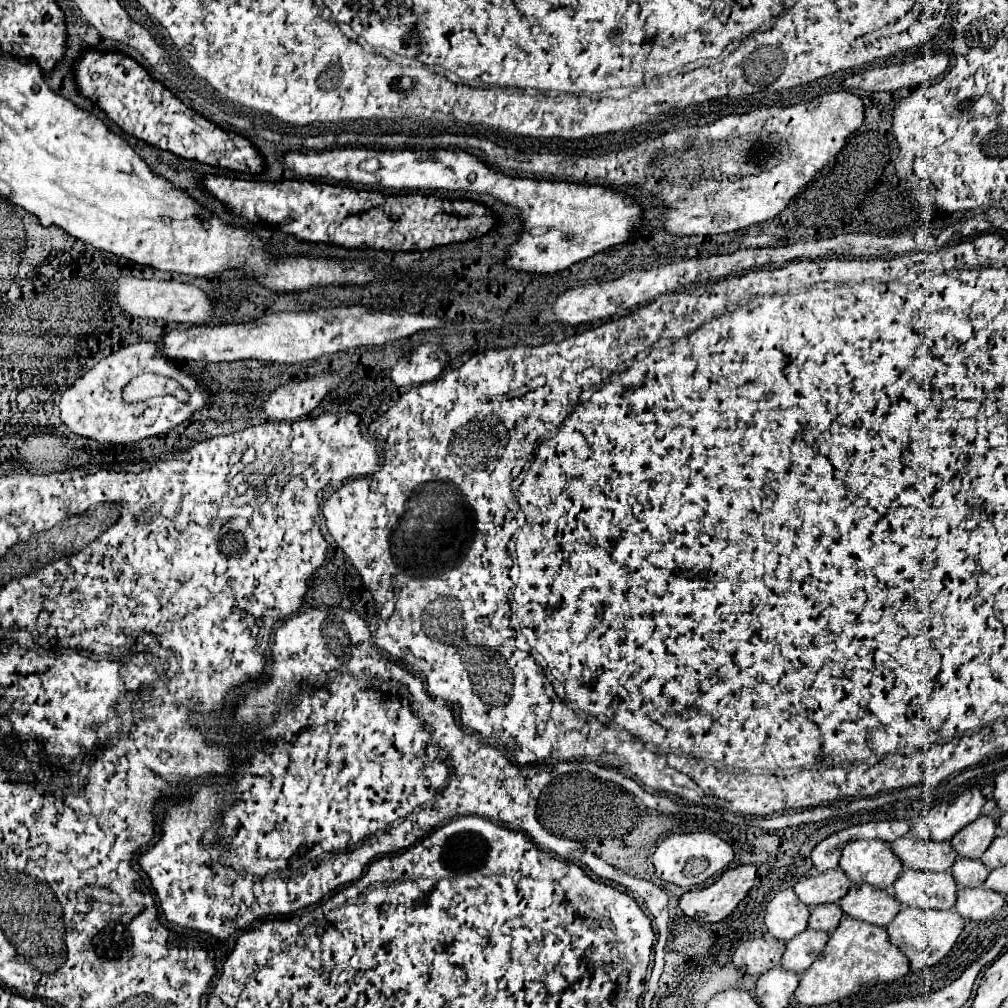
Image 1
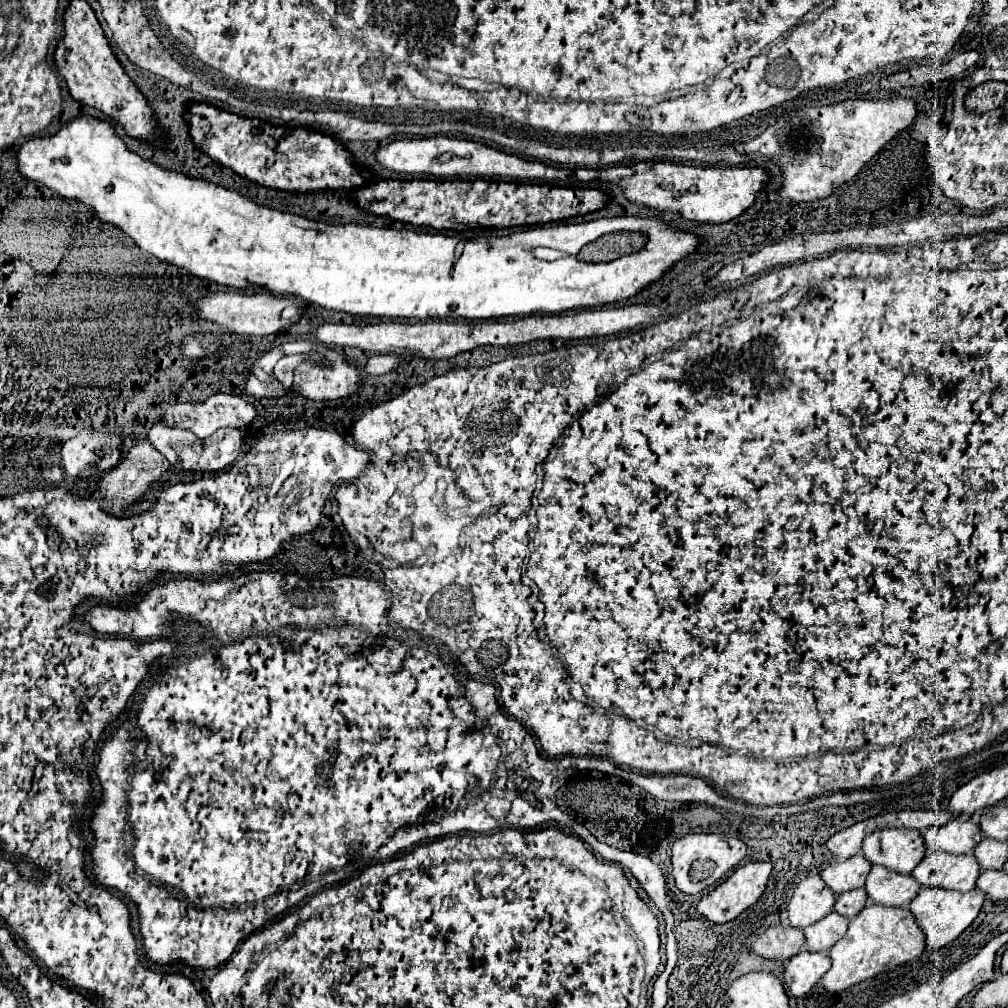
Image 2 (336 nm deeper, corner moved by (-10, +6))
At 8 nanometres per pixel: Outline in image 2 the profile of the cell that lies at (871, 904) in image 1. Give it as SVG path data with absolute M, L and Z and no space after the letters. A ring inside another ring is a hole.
M872 866L866 880L866 892L874 904L906 908L920 892L920 884L910 874L902 876L892 870L886 870L884 866Z

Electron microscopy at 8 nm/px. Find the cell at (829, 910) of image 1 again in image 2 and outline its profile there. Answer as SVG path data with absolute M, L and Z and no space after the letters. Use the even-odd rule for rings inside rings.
M858 888L858 890L852 890L852 892L844 892L836 898L836 904L834 904L834 910L846 918L854 918L864 906L866 906L866 900L868 900L868 894L866 890Z

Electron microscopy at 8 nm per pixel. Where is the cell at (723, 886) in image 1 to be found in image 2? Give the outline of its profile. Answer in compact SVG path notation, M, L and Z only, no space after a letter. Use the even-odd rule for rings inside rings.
M748 862L740 866L720 886L700 898L696 906L698 912L716 924L734 920L762 896L770 872L772 864L768 862Z

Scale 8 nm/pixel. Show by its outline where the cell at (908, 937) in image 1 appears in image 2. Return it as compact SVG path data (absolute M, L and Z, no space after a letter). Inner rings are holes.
M922 888L920 894L910 902L910 910L916 918L918 928L926 936L926 944L932 948L944 948L952 940L956 940L978 916L980 908L984 902L984 894L980 890L970 890L970 892L952 892L952 890L942 890L942 888Z

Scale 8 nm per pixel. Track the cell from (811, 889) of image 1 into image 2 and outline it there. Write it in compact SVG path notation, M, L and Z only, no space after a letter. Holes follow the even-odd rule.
M856 854L848 860L830 864L826 870L822 870L820 876L834 894L842 894L842 892L848 892L848 890L864 888L870 866L872 864L862 854Z

